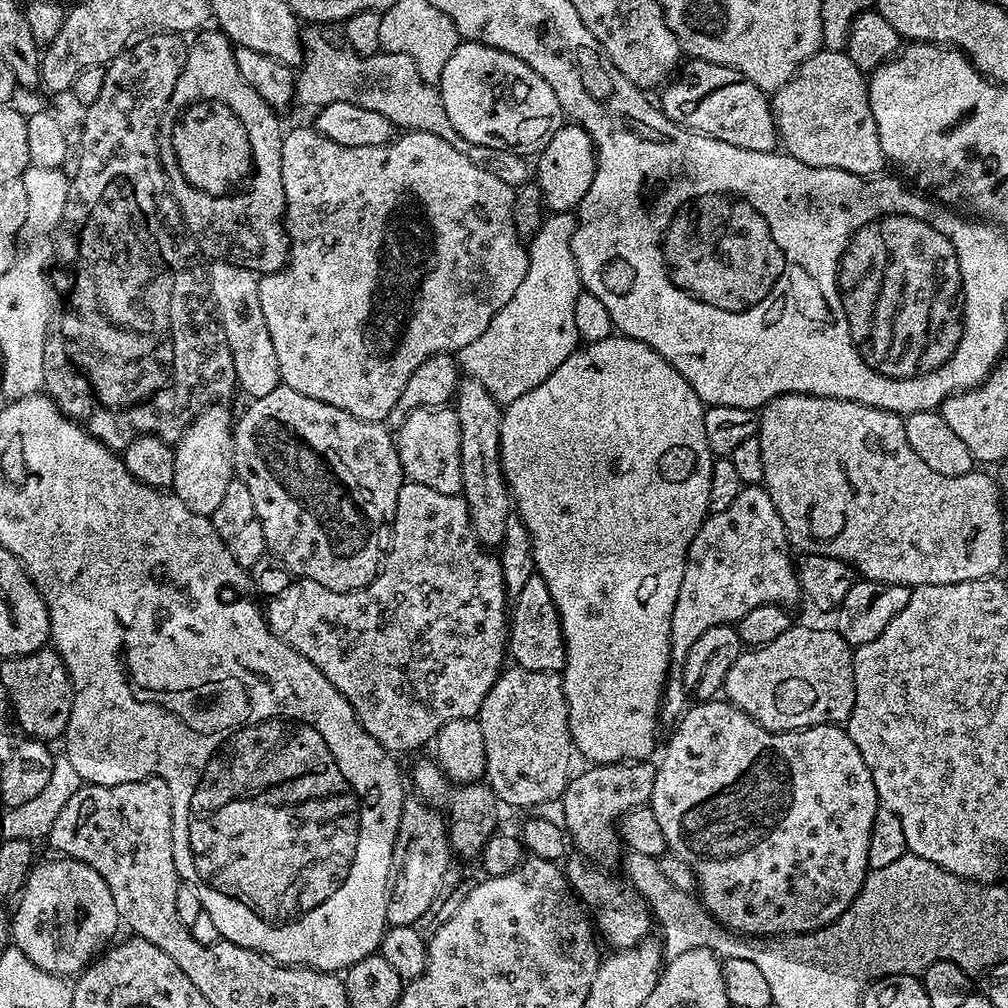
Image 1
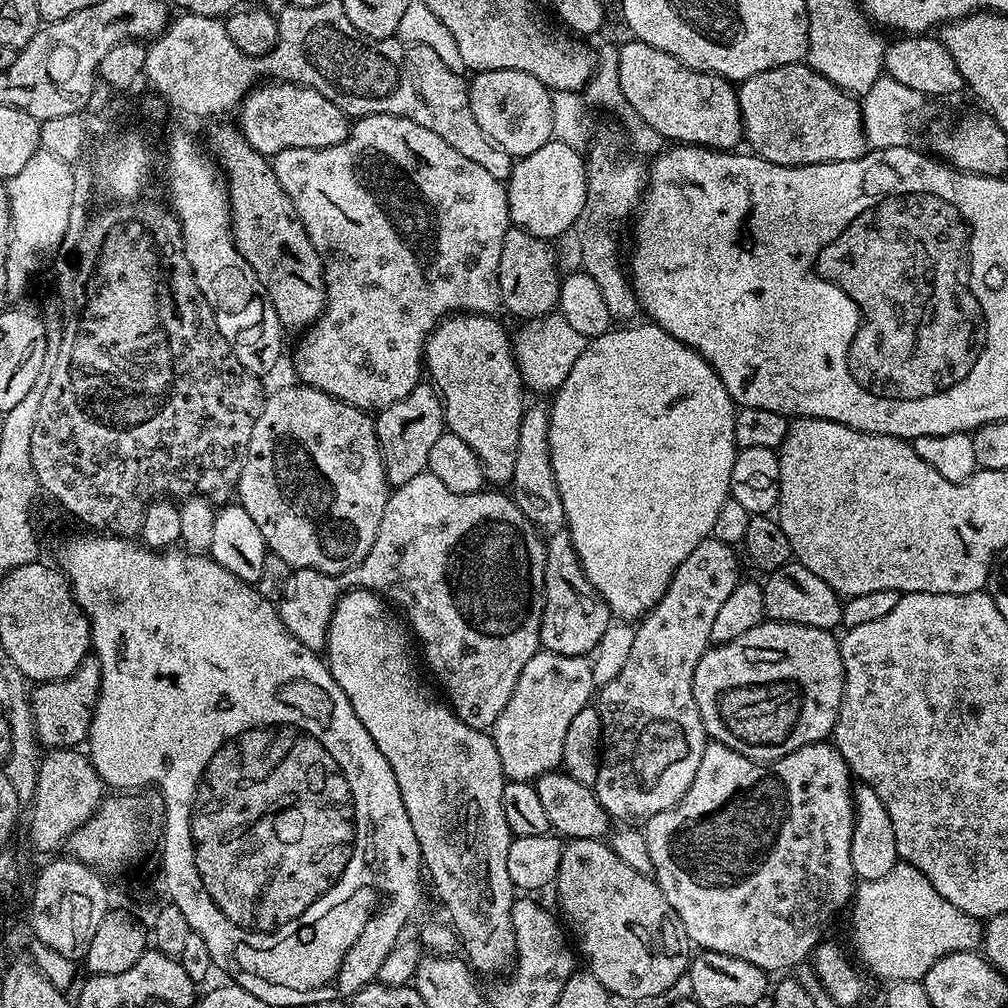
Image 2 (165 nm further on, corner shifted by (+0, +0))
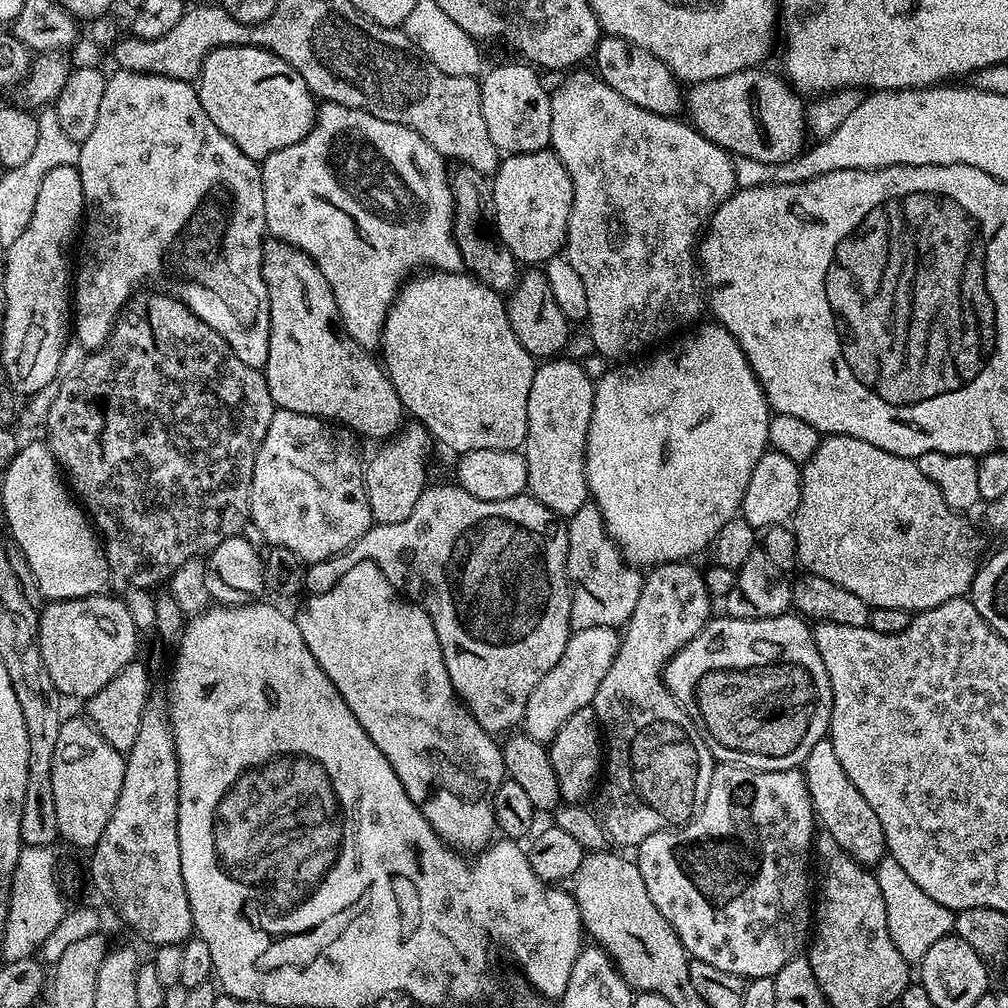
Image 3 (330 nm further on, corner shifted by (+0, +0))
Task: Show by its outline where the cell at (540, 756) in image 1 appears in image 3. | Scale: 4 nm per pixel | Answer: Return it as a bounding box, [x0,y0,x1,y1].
[522,626,620,742]

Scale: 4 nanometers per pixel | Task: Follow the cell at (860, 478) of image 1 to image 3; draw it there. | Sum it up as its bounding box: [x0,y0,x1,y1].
[794,435,978,613]

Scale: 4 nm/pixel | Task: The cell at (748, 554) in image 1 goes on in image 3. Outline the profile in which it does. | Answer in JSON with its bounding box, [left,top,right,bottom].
[590,562,714,850]

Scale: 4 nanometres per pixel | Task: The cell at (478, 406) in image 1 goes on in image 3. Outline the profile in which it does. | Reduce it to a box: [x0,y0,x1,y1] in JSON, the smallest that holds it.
[380,271,538,454]

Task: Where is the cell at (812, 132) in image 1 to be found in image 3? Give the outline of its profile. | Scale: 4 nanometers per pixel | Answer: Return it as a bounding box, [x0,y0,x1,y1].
[686,68,806,164]

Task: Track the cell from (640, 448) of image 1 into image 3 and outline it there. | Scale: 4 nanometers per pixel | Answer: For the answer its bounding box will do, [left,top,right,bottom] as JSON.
[584,322,770,566]

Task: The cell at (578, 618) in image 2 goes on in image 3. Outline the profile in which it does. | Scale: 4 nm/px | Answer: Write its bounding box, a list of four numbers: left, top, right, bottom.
[566,503,644,630]

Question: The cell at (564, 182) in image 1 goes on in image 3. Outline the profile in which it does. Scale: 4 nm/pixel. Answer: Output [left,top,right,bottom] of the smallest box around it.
[490,150,572,266]

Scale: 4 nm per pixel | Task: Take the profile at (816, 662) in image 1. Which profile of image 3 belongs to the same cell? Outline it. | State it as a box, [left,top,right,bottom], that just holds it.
[664,614,832,772]

